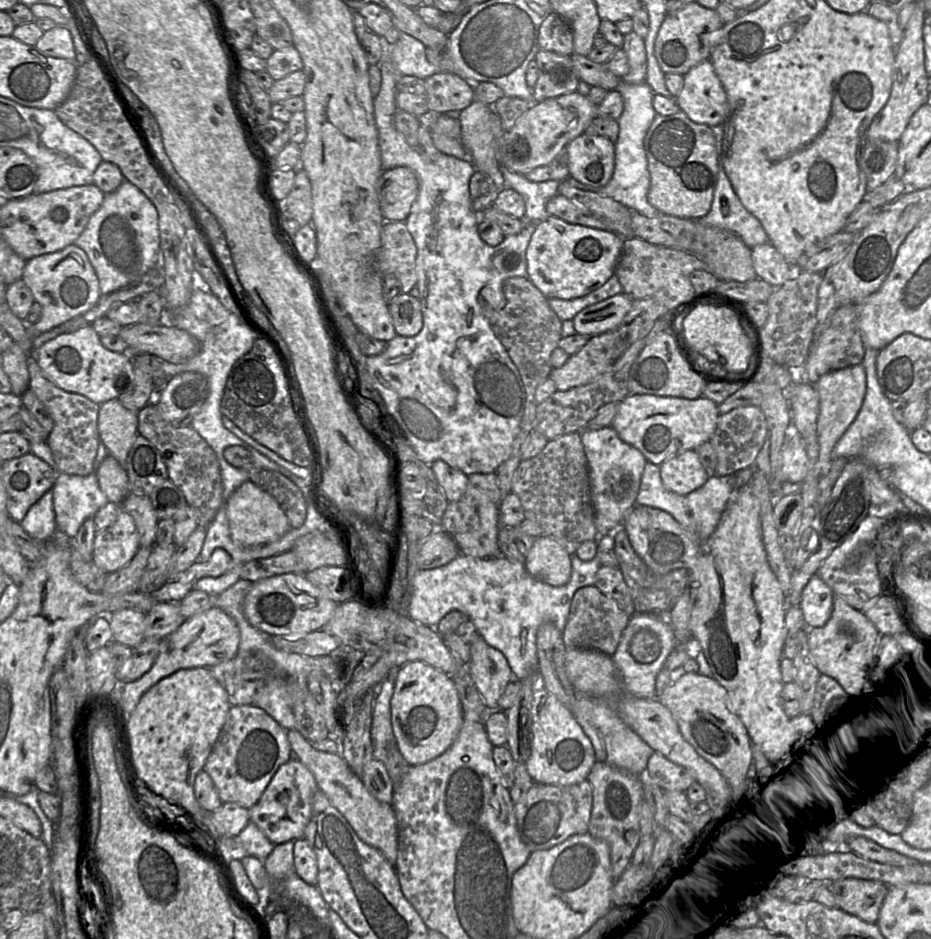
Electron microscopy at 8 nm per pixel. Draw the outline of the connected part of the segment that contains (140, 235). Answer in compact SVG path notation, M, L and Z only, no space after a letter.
M127 180L110 193L104 193L100 207L90 216L82 233L74 241L87 255L99 282L101 295L126 287L161 261L158 213L153 203Z

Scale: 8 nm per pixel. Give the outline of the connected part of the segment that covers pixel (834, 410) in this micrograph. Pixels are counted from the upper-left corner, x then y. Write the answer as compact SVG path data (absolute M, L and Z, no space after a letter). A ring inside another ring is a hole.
M857 364L824 374L815 384L819 394L820 406L817 421L819 442L819 476L827 476L832 466L832 451L849 426L857 417L867 388L866 371L863 365Z

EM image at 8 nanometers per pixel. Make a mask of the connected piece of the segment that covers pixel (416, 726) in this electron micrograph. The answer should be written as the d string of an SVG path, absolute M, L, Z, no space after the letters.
M422 661L402 665L391 698L391 724L398 748L411 765L425 764L448 750L461 729L464 711L453 677Z

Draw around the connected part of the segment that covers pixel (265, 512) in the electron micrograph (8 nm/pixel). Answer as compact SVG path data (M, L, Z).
M251 481L241 484L224 502L232 541L244 548L275 542L290 529L289 520L277 501Z

